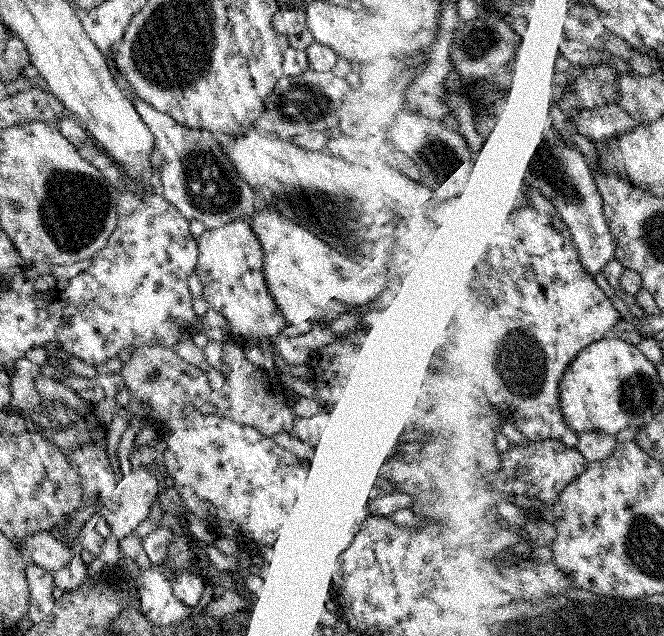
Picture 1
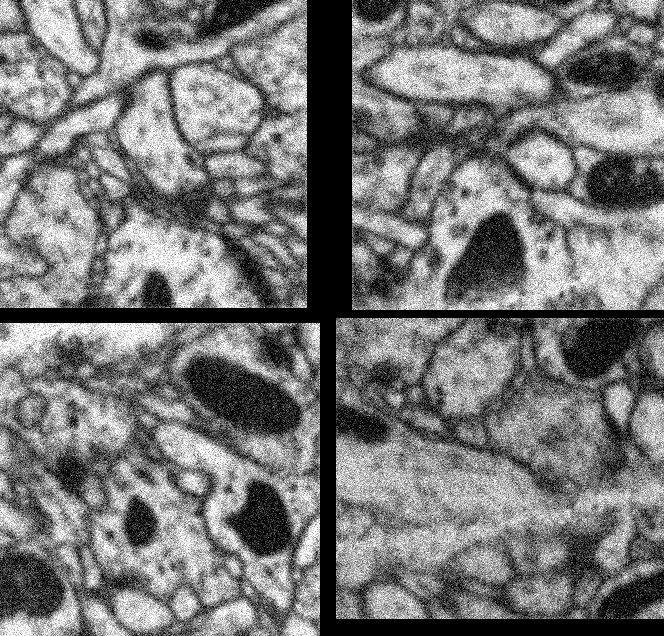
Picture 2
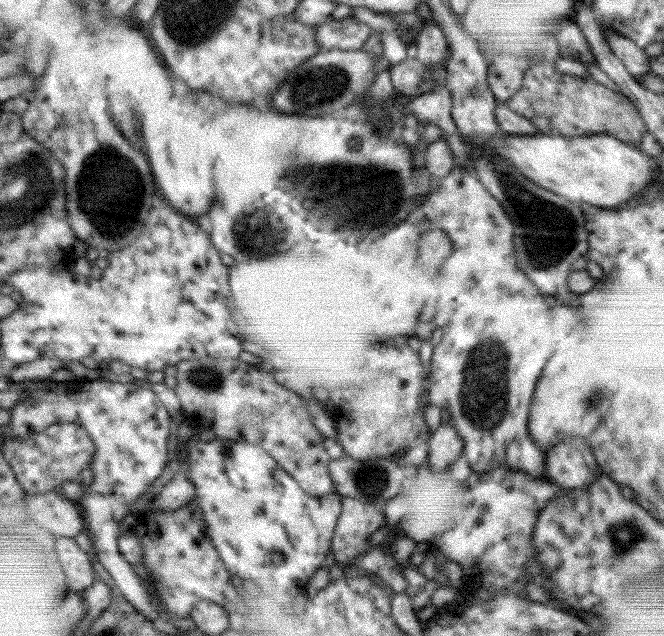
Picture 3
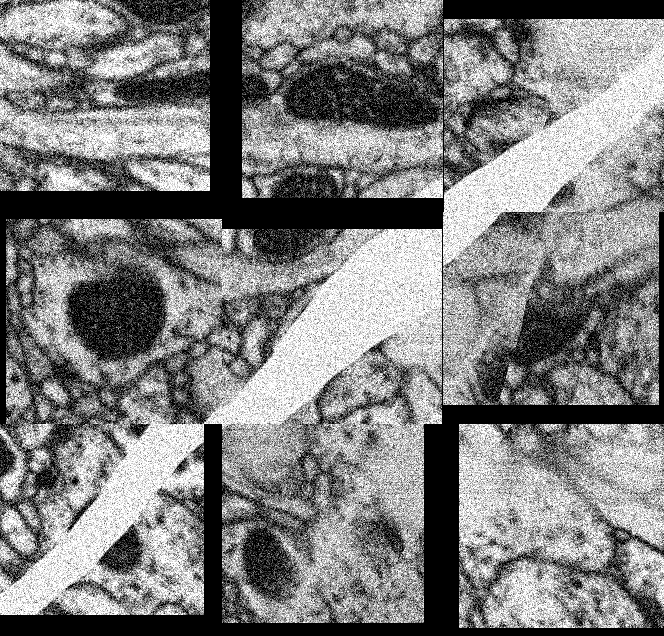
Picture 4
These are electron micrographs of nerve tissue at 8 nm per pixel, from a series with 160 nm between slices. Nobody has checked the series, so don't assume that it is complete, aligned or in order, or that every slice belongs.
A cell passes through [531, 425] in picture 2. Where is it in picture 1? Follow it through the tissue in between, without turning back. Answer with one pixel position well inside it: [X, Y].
[649, 98]

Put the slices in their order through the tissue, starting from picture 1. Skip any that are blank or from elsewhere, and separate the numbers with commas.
1, 3, 2, 4

